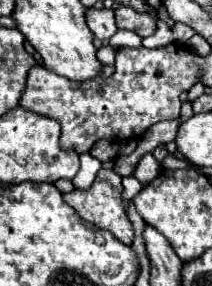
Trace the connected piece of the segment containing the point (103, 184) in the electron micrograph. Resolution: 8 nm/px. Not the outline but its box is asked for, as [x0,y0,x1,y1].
[64,169,134,245]

